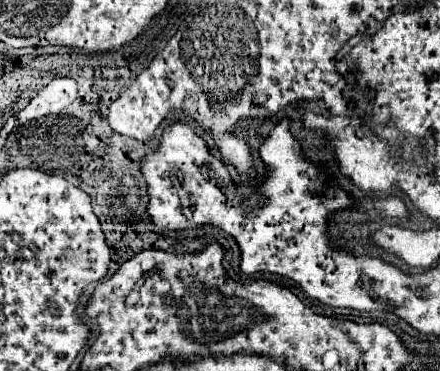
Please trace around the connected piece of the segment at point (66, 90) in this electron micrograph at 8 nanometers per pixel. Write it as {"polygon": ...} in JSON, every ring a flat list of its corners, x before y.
{"polygon":[[55,77,39,93,43,93,45,115,53,115,77,97,77,83,71,77]]}

